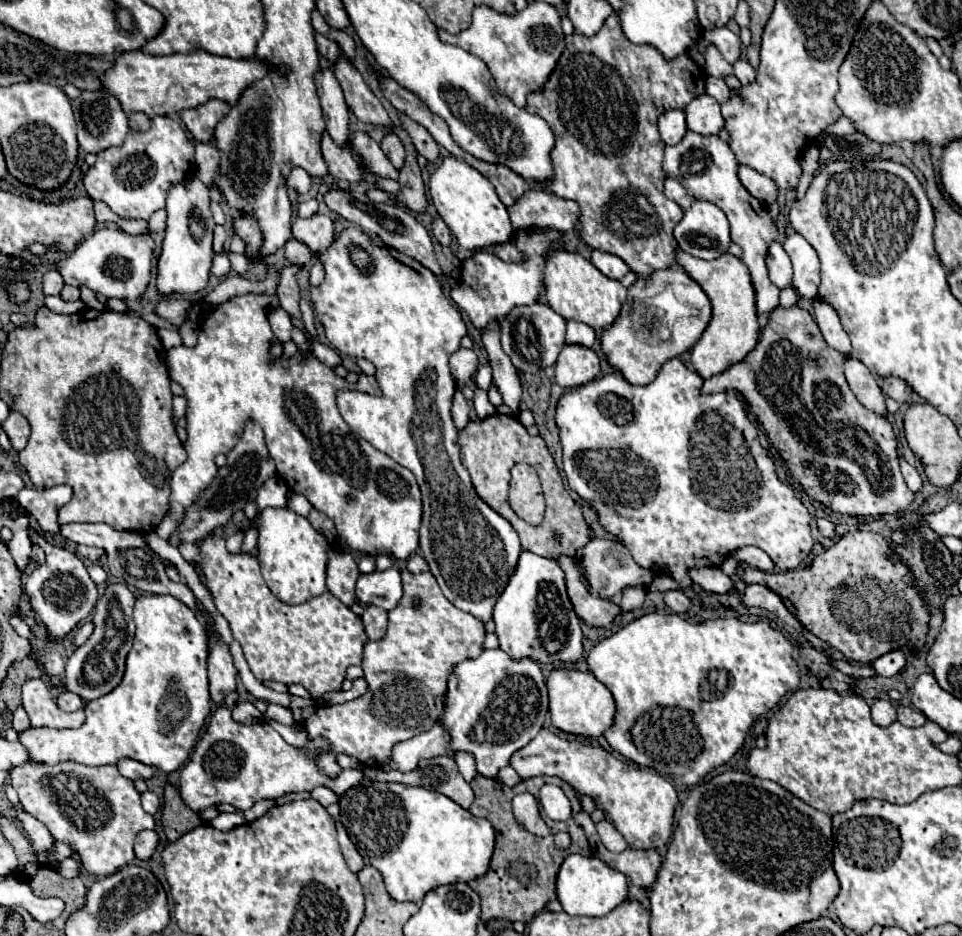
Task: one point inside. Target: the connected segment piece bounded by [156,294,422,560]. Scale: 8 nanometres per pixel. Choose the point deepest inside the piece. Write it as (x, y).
(375, 504)

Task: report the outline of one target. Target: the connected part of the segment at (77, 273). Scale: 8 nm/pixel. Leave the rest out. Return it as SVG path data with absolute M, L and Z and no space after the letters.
M100 228L88 234L66 260L54 262L54 268L62 274L64 282L70 286L88 286L104 298L136 300L144 294L150 282L154 240L150 234L126 234L116 228Z

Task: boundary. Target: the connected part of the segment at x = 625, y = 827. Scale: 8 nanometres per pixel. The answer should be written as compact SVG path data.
M542 728L540 734L528 742L528 746L524 746L524 750L518 750L516 754L512 754L512 762L510 766L526 780L526 778L534 778L534 776L558 776L564 782L568 782L578 794L588 794L594 798L594 802L604 810L606 820L614 824L614 828L624 836L624 840L628 842L630 848L664 848L672 836L672 826L674 826L674 810L678 804L678 794L674 790L674 786L660 774L652 772L652 770L642 770L636 766L630 766L618 758L614 758L610 752L606 752L600 746L590 746L590 744L582 744L578 740L566 740L560 738L558 734Z

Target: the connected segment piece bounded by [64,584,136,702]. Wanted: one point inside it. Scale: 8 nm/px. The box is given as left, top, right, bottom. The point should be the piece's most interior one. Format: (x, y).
(96, 668)

